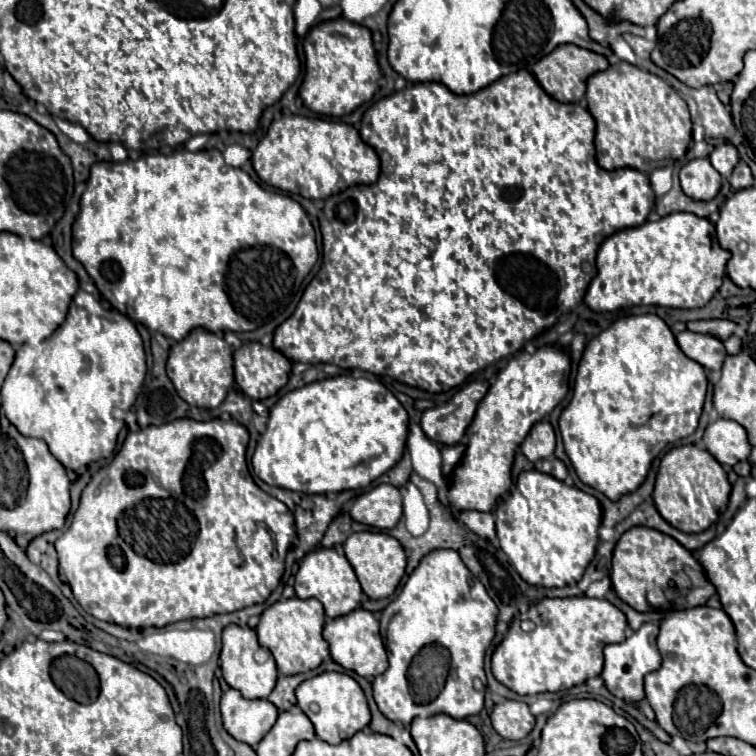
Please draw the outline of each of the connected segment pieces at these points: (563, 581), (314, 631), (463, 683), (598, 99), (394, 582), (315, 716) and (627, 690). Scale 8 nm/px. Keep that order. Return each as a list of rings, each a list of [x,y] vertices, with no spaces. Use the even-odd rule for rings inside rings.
[[[525,470],[519,474],[515,490],[509,498],[505,498],[495,510],[495,524],[497,536],[501,542],[501,550],[509,556],[511,564],[519,572],[519,576],[531,586],[567,586],[579,582],[587,564],[595,556],[595,548],[599,542],[599,526],[601,526],[601,506],[595,496],[577,490],[575,486],[567,486],[549,474],[539,470]]]
[[[297,596],[279,600],[273,606],[269,606],[261,614],[261,622],[255,628],[259,642],[271,650],[277,668],[281,674],[297,674],[297,672],[309,672],[317,668],[325,658],[329,658],[329,644],[321,636],[325,624],[325,612],[323,604],[315,598],[301,600]]]
[[[433,550],[431,554],[427,554],[419,566],[411,572],[411,576],[407,578],[405,586],[401,588],[401,594],[381,612],[381,634],[383,634],[383,642],[385,642],[385,648],[387,648],[387,654],[389,654],[389,666],[383,674],[379,674],[375,680],[373,680],[373,698],[381,710],[383,716],[387,716],[391,722],[399,722],[403,726],[409,726],[413,722],[413,718],[417,716],[433,716],[433,714],[449,714],[451,718],[467,718],[467,716],[473,716],[473,714],[479,714],[483,710],[483,692],[475,690],[473,688],[473,676],[475,674],[485,674],[483,670],[483,658],[485,658],[485,650],[487,646],[491,644],[493,636],[495,636],[495,620],[497,620],[497,606],[495,602],[491,600],[491,596],[487,594],[485,588],[475,588],[473,586],[473,576],[471,576],[471,570],[467,570],[467,566],[463,564],[463,560],[459,558],[459,554],[455,554],[455,550]]]
[[[617,62],[587,80],[587,108],[597,122],[597,162],[605,170],[635,168],[649,174],[653,168],[685,160],[691,144],[691,116],[685,100],[659,76]]]
[[[363,530],[363,532],[355,532],[351,534],[345,544],[345,556],[347,560],[351,562],[357,578],[359,578],[359,584],[363,588],[363,592],[373,598],[373,600],[379,600],[379,598],[387,598],[395,592],[395,588],[399,586],[403,574],[405,574],[405,566],[407,566],[407,556],[405,556],[405,550],[403,546],[399,544],[397,538],[385,534],[385,532],[371,532],[371,530]]]
[[[321,672],[321,674],[301,682],[299,690],[295,690],[295,694],[297,694],[297,706],[313,722],[317,738],[321,738],[329,744],[339,744],[339,742],[351,738],[355,732],[365,728],[371,720],[369,704],[365,700],[361,686],[347,674]]]
[[[645,622],[637,632],[633,632],[625,642],[619,644],[607,644],[603,654],[605,654],[605,668],[603,668],[603,680],[605,686],[609,688],[611,694],[617,698],[623,698],[625,702],[639,702],[643,698],[643,676],[647,672],[653,672],[661,666],[661,654],[657,650],[655,638],[657,638],[659,626]]]

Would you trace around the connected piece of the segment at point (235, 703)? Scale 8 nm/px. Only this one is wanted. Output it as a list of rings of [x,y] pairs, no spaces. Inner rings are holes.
[[[231,688],[221,696],[221,716],[225,730],[235,740],[255,748],[275,724],[279,710],[267,700],[247,700],[239,690]]]

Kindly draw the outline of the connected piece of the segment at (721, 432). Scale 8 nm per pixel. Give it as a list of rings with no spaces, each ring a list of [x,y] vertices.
[[[717,418],[705,428],[703,444],[707,452],[723,466],[733,466],[737,462],[743,462],[751,452],[745,428],[735,420],[725,420],[725,418]]]

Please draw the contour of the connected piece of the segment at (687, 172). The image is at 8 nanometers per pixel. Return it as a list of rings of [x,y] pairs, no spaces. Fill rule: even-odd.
[[[697,158],[685,164],[679,178],[683,192],[693,200],[711,200],[721,188],[721,176],[707,158]]]

